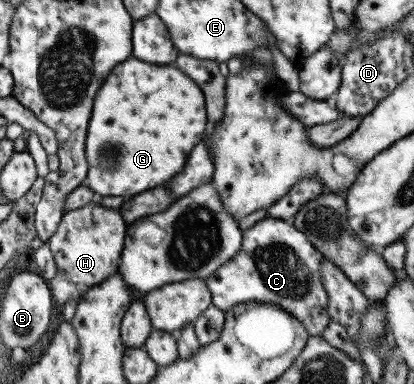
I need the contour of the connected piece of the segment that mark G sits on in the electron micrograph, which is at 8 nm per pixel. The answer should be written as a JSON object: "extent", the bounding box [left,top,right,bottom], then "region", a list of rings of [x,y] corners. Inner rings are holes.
{"extent":[85,58,206,198],"region":[[[128,58],[106,76],[104,84],[94,96],[92,114],[88,120],[85,136],[85,157],[88,163],[85,185],[96,195],[123,196],[124,198],[140,194],[148,188],[160,186],[170,180],[176,172],[182,170],[184,160],[192,146],[202,140],[202,132],[206,130],[206,114],[204,114],[204,98],[200,88],[184,76],[174,66],[158,66],[144,64],[136,58]],[[114,160],[112,166],[102,166],[102,162]]]}

